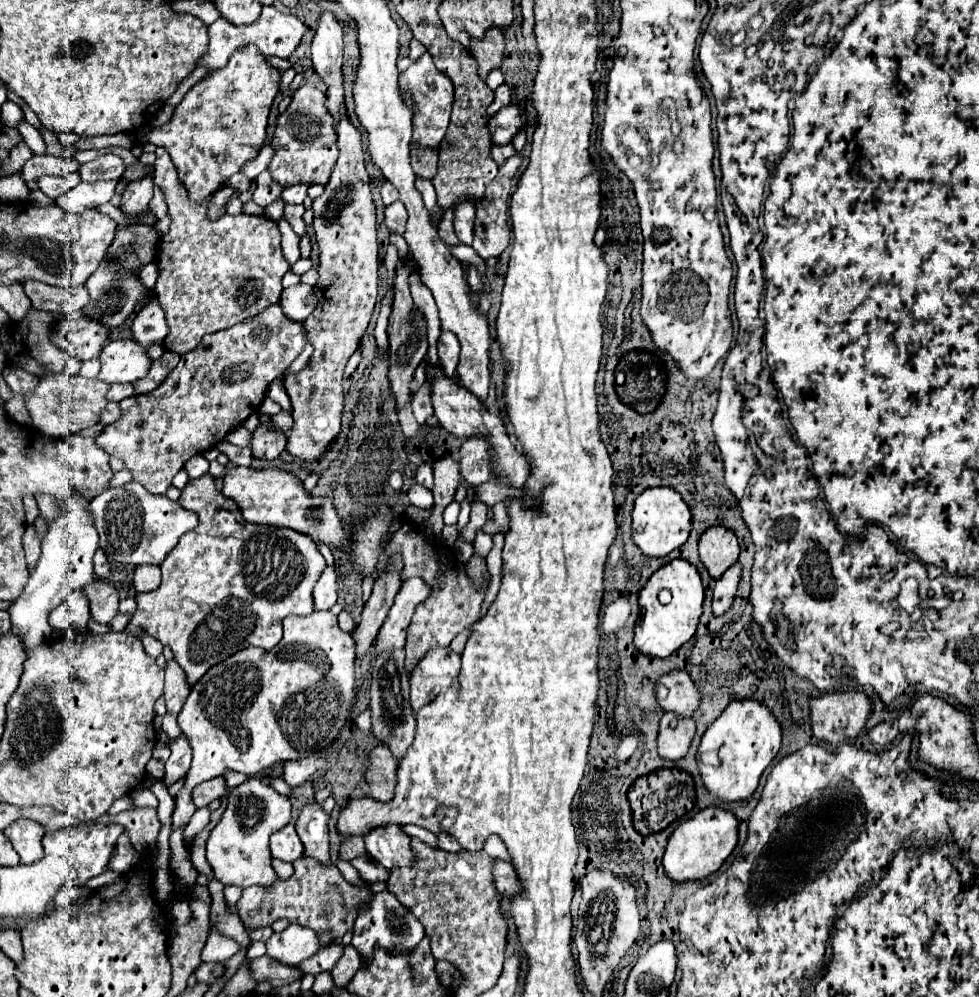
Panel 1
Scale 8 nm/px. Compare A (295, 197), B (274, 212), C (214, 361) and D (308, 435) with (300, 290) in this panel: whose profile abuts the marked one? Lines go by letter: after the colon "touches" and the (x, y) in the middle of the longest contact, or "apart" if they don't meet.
A: apart
B: apart
C: touches (286, 315)
D: touches (315, 305)

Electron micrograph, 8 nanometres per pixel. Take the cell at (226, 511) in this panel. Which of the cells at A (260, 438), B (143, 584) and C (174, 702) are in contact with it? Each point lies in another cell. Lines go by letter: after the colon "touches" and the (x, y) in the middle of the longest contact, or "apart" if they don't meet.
A: apart
B: touches (158, 586)
C: touches (183, 670)

